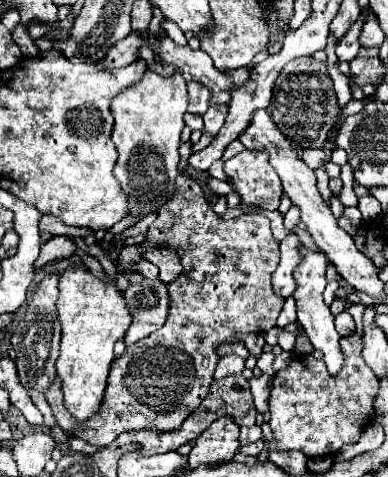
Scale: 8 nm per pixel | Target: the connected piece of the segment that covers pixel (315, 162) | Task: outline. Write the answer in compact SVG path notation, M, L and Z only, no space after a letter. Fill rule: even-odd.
M303 149L302 155L303 161L307 163L307 166L315 170L319 165L328 163L331 157L327 157L322 149Z

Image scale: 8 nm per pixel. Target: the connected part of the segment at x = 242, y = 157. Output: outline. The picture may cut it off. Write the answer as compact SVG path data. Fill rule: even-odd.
M241 151L225 161L225 173L231 177L235 191L241 195L243 205L259 205L277 211L281 199L281 181L269 165L267 151Z

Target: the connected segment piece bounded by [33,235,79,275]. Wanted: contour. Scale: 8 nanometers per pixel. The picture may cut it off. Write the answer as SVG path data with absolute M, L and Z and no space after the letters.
M55 235L51 241L47 241L43 247L41 247L41 255L39 259L35 261L35 275L41 275L43 269L55 261L61 261L61 259L69 259L73 255L77 255L77 243L67 237L67 235Z

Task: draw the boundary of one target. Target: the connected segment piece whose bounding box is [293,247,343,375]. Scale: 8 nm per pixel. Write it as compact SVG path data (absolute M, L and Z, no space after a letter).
M301 247L301 255L303 255L303 263L299 263L297 269L293 271L293 277L297 281L297 289L293 293L293 297L297 301L297 321L303 325L303 331L309 337L311 345L323 353L323 361L327 365L329 375L339 375L341 367L343 367L343 351L339 345L341 337L335 331L333 315L323 301L323 289L327 285L327 277L325 277L327 257L321 251L311 251L307 247Z

